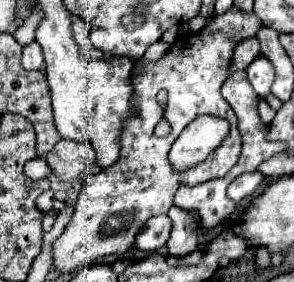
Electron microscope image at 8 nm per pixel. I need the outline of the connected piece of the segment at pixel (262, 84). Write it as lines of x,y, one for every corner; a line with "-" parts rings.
258,56
248,68
248,80
254,86
254,90
258,92
258,96
266,96
270,94
270,86
274,82
274,66
266,56

